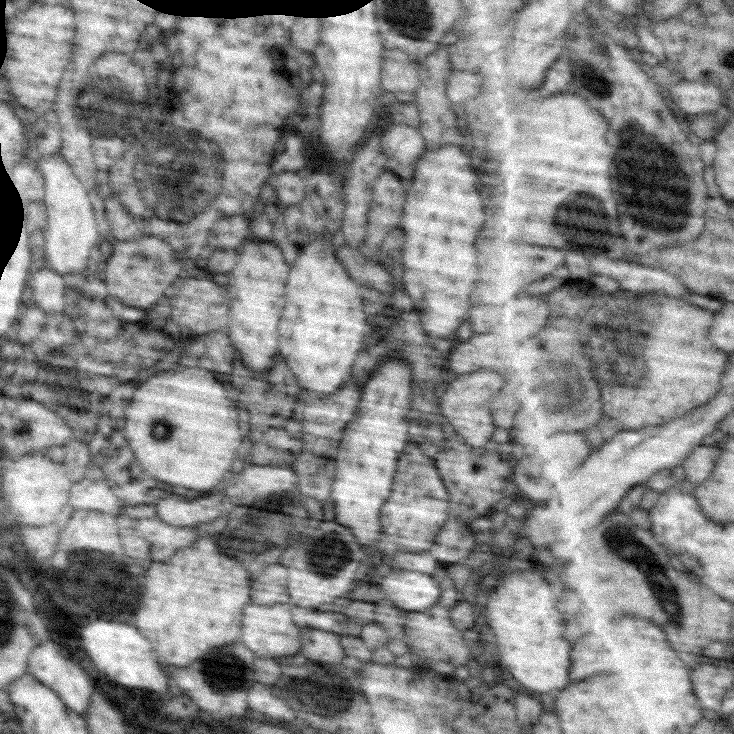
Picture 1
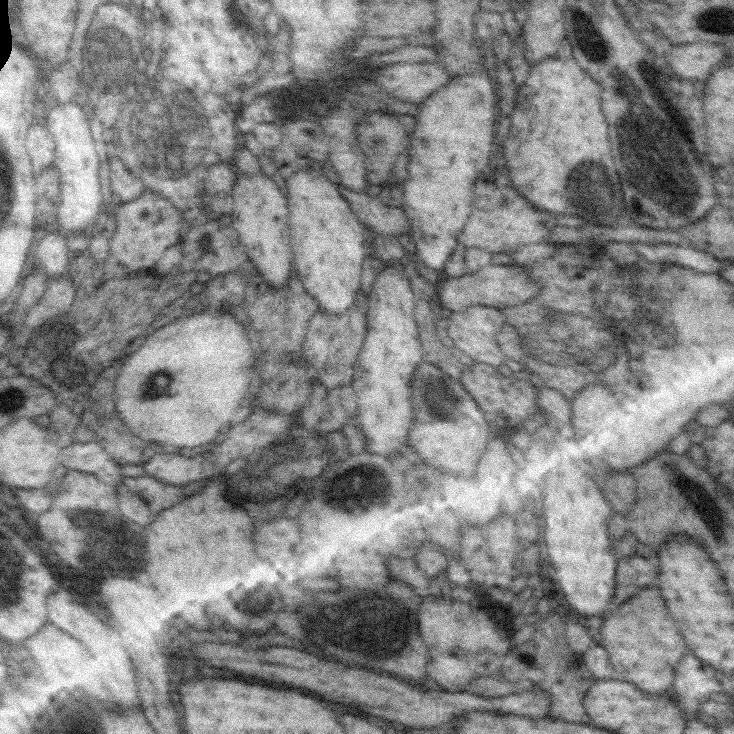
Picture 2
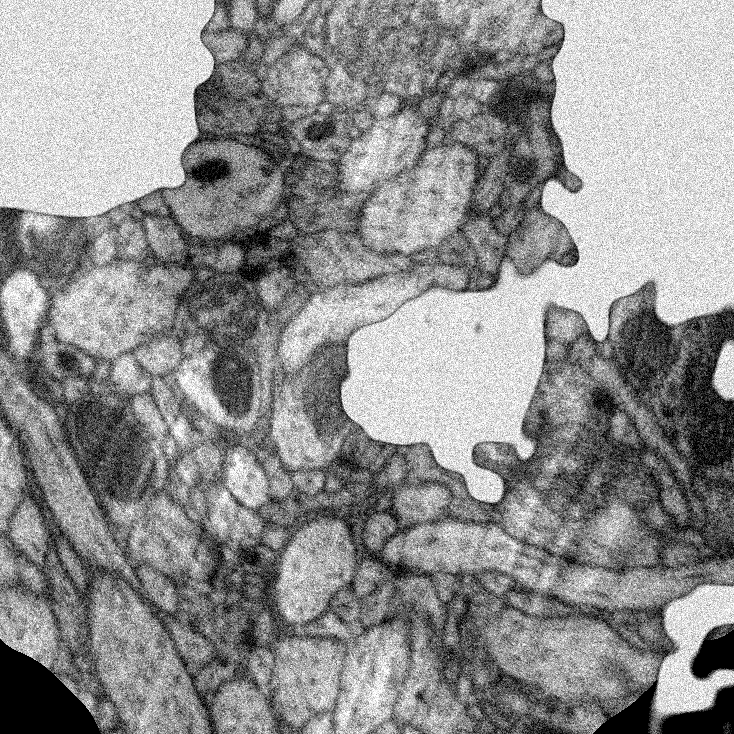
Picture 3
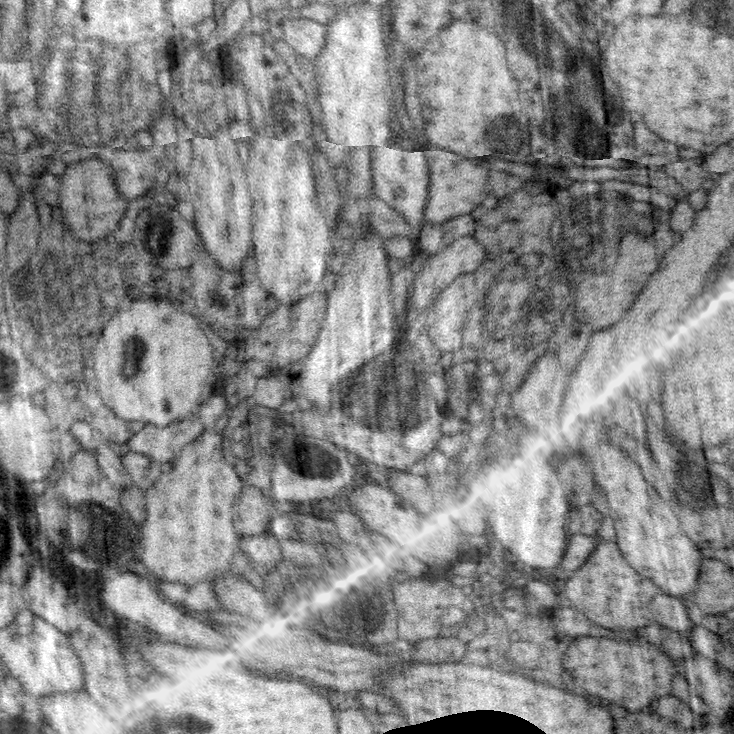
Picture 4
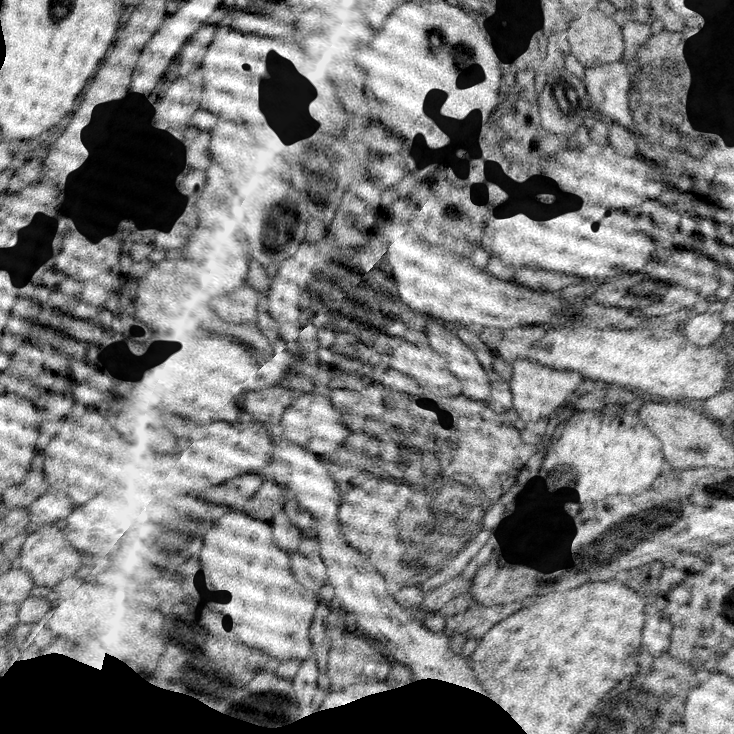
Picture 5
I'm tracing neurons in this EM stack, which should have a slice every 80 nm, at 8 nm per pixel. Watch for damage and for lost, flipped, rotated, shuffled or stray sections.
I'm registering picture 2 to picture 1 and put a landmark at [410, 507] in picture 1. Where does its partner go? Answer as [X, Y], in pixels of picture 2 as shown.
[447, 429]

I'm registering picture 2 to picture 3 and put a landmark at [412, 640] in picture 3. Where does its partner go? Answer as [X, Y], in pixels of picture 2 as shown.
[694, 520]

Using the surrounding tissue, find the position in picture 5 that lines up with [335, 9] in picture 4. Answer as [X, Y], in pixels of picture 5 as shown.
[715, 361]

